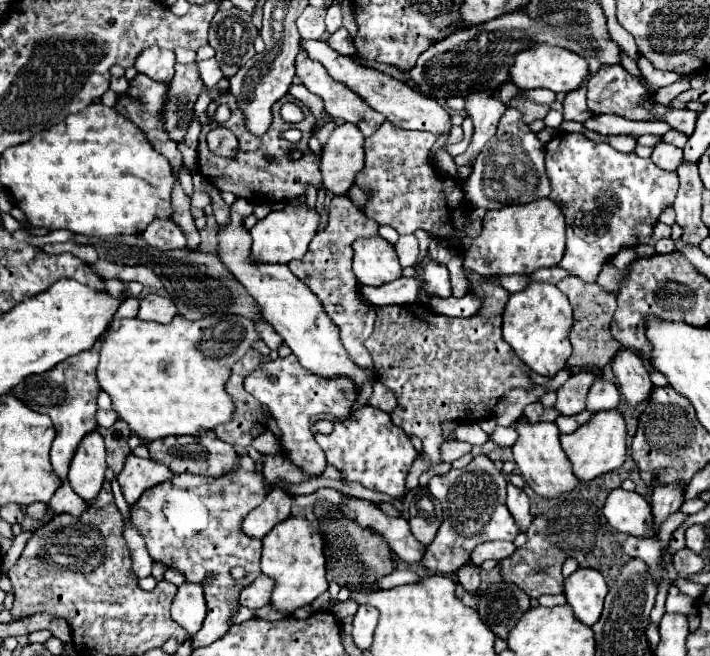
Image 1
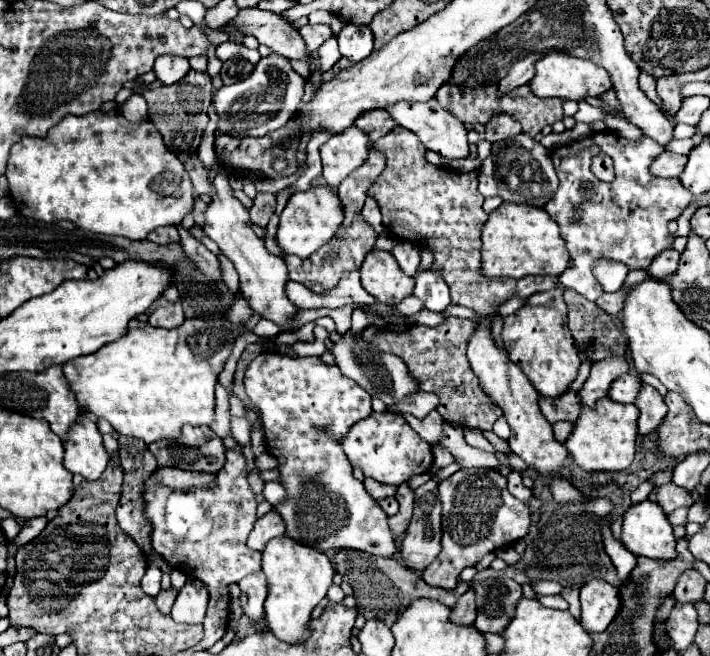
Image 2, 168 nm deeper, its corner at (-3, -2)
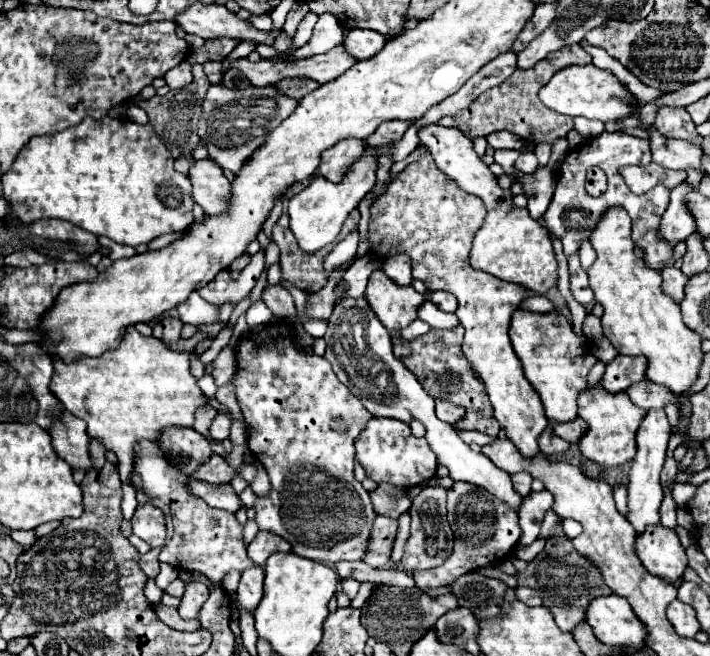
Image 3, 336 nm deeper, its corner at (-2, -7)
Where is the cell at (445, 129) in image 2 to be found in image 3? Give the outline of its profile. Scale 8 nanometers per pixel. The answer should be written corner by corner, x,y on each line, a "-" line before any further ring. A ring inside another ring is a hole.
436,123
420,131
420,143
432,153
434,163
442,173
452,177
452,181
462,191
468,191
484,202
486,219
474,237
470,265
478,271
486,271
502,281
522,285
524,289
540,295
544,295
552,285
556,285
558,263
548,231
530,217
528,209
520,209
514,205
511,190
504,190
498,185
496,175
472,149
472,141
462,131

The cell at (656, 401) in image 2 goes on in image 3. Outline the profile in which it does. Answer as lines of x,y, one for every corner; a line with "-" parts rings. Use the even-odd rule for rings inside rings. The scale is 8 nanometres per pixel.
652,409
644,417
638,433
636,433
636,445
638,453
632,461
630,473
628,473
628,521
638,533
644,533
646,527
660,523
660,503
662,503
662,485
660,485
660,471
664,465
666,449
668,449
668,437
670,437
670,425
666,419
666,413
662,409

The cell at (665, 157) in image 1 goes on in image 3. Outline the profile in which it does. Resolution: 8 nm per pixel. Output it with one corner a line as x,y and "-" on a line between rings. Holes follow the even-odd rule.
650,163
648,167
622,167
622,177
634,193
646,193
658,183
668,189
674,189
676,185
686,181
684,171
670,171
656,163

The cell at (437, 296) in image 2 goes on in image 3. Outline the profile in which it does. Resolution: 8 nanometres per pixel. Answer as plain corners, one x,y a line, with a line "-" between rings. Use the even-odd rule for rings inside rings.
432,291
432,303
434,303
438,309
446,311
446,313
454,313
456,307
458,307
456,297
454,297
452,293
446,293
446,291

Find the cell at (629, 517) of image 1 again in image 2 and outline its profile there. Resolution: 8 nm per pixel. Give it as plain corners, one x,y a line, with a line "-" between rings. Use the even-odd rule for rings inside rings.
651,500
627,506
623,512
623,532
621,542
635,556
675,558
675,536
673,528
663,514
661,506

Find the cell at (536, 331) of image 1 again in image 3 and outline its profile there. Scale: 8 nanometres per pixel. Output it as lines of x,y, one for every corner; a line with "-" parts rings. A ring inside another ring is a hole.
516,309
510,321
510,341
524,365
526,379
542,399
548,421
574,421
578,417
576,397
586,387
586,377
598,361
596,355
584,357
586,337
578,337
572,329
572,323
558,311
532,313
526,309

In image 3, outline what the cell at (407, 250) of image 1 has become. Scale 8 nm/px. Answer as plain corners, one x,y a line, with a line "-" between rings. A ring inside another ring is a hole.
394,255
382,263
382,271
396,283
396,285
410,285
412,283
412,269
410,257

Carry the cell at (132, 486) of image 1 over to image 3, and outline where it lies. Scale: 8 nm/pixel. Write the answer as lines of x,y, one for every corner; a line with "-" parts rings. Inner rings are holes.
192,479
190,493
194,493
196,497
202,497
210,507
224,509
230,513
236,513
244,505
240,501
240,497
236,495
236,491
232,489
232,485
210,485
210,483
202,483
202,481

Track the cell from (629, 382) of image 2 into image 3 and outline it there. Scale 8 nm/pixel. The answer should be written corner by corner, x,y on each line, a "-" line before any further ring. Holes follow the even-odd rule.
640,381
626,393
642,409
664,409
668,403
678,405
678,397
664,385
654,385
654,381

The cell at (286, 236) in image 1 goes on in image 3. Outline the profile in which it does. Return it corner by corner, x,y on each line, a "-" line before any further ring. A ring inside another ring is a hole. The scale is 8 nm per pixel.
366,145
362,157
350,165
346,171
346,177
342,177
340,183
326,181
324,177
314,177
312,183
294,195
288,203
288,215
290,215
290,229
298,239
298,245
304,251
318,251
330,243
334,243
336,235
342,229
342,223
350,215
352,209
358,207
358,203
366,197
366,193
376,185
376,169
378,169
378,153
374,153
376,147

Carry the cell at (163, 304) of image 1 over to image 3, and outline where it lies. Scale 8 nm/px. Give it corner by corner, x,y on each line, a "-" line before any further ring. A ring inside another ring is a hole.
164,319
154,327
154,337
164,341
166,345
170,345
170,349
174,349
174,351
192,351
196,347
198,339
194,335
190,339
182,339
180,329
182,329
180,319

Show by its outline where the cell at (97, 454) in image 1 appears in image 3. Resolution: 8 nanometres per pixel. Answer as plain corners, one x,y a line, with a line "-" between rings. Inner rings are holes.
62,411
62,417
50,425
48,433
52,437
52,447
60,459
70,463
74,469
92,469
88,455
90,437
86,433
86,421
74,417
70,411

